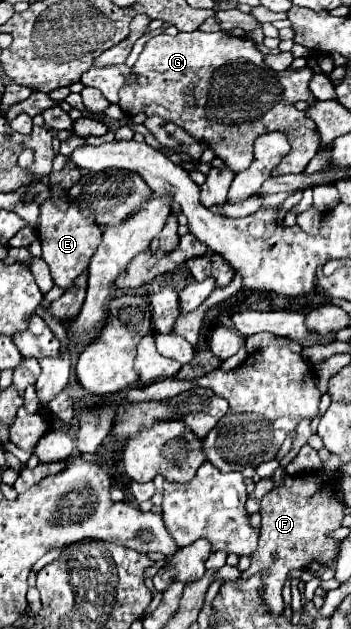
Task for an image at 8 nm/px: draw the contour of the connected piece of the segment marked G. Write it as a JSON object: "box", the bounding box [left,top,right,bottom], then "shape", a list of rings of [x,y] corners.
{"box":[119,31,321,177],"shape":[[[191,31],[191,33],[177,33],[175,37],[169,35],[157,35],[147,41],[145,49],[141,51],[139,59],[131,67],[131,71],[137,75],[137,81],[131,87],[123,87],[119,91],[119,107],[127,115],[137,115],[143,111],[145,115],[159,115],[165,121],[171,121],[179,125],[181,129],[189,131],[195,139],[205,139],[211,143],[211,149],[219,159],[225,161],[225,165],[239,173],[251,165],[253,159],[253,141],[263,135],[271,133],[275,129],[285,131],[291,143],[291,151],[281,159],[281,163],[273,169],[273,177],[283,173],[301,173],[305,171],[307,163],[313,159],[313,155],[321,149],[321,139],[315,123],[307,119],[303,111],[295,109],[295,101],[307,101],[309,107],[315,105],[315,99],[309,91],[309,81],[313,77],[313,69],[301,67],[301,69],[285,69],[285,71],[273,71],[263,63],[263,53],[255,47],[251,39],[239,39],[231,37],[227,33],[205,33],[205,31]]]}

